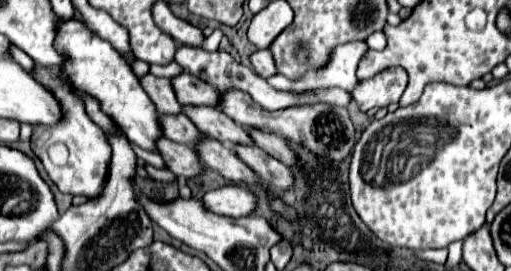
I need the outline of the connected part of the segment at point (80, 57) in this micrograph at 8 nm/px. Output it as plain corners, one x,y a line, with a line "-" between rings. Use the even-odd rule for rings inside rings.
72,18
72,20
62,20
60,34
56,36
56,48
60,48
60,52
66,52
70,58
68,64
64,66
64,72
74,82
74,86
98,98
102,104
102,110
112,120
122,124
132,144
148,152
160,154
156,142
164,136
164,130
162,130
158,110
148,98
148,94
144,92
138,76
132,72
128,64
124,64
124,60
120,60
120,56
116,56
116,52
112,52
112,46
100,40
98,36
92,36
92,32
88,32
88,28
84,28
80,20

